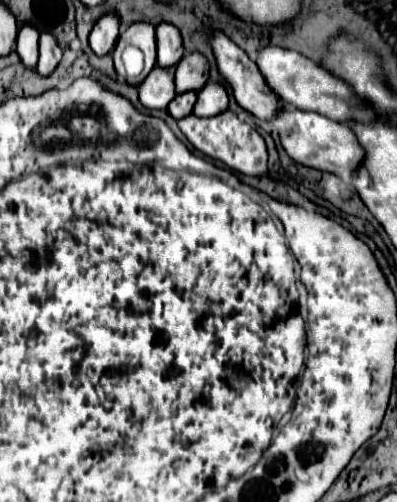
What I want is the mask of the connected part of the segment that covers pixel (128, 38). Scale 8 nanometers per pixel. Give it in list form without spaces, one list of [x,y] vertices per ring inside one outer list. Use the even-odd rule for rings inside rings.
[[[134,22],[130,24],[118,38],[116,42],[116,50],[114,50],[114,66],[118,70],[118,76],[122,78],[122,60],[120,60],[120,54],[122,50],[132,44],[132,46],[138,46],[142,52],[144,52],[144,70],[138,78],[134,78],[134,84],[140,84],[148,72],[154,68],[156,64],[156,38],[154,38],[154,26],[148,24],[148,22]]]

